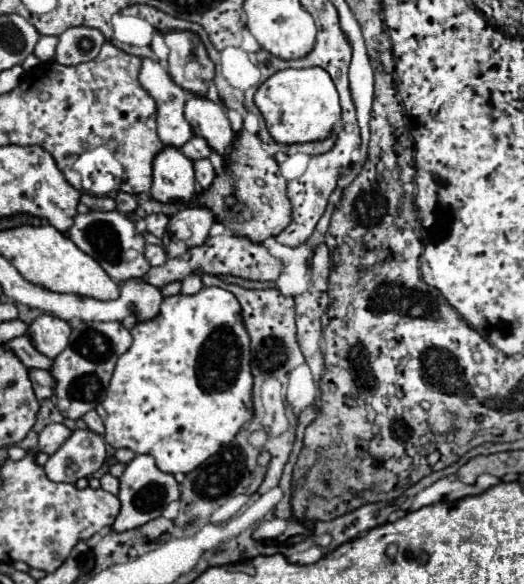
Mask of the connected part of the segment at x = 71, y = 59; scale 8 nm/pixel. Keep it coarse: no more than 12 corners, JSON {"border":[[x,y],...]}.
{"border":[[87,26],[59,36],[55,60],[65,66],[89,62],[105,36]]}

